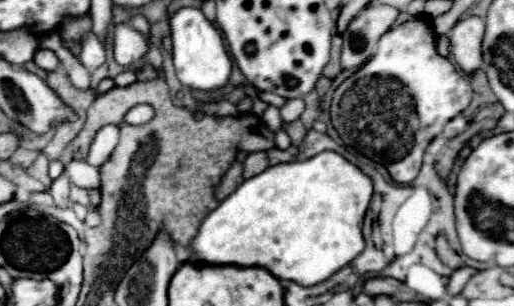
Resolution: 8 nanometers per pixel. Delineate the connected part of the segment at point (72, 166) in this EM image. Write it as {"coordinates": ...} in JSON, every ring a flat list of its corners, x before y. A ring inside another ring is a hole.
{"coordinates":[[70,161,66,165,66,175,70,183,82,187,82,189,94,189,100,185,100,173,96,167,88,165,86,161]]}

